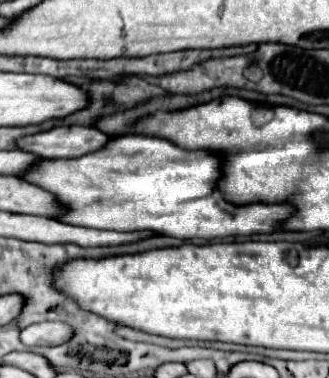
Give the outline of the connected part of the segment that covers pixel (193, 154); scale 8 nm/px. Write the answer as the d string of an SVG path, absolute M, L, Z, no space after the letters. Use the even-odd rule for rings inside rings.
M128 135L112 137L102 149L76 157L76 159L40 159L28 167L22 175L24 181L42 187L52 193L62 211L56 221L90 227L100 231L156 231L160 235L172 235L180 239L214 239L230 235L252 235L252 233L272 233L278 225L288 219L292 209L288 205L248 205L236 207L226 203L216 191L216 179L220 177L220 159L208 151L184 151L166 139Z

